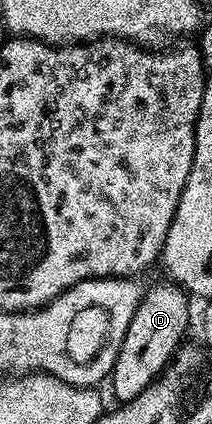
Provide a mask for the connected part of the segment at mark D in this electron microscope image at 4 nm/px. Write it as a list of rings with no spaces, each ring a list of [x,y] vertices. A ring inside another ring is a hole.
[[[167,285],[168,287],[156,287],[149,290],[141,299],[140,305],[134,315],[134,321],[130,323],[130,329],[126,331],[126,337],[122,341],[122,349],[116,358],[116,364],[110,376],[112,391],[120,398],[120,401],[134,399],[141,395],[150,384],[156,382],[164,374],[164,368],[172,362],[172,356],[185,342],[184,334],[188,331],[188,302],[189,296],[183,287],[179,285]]]

